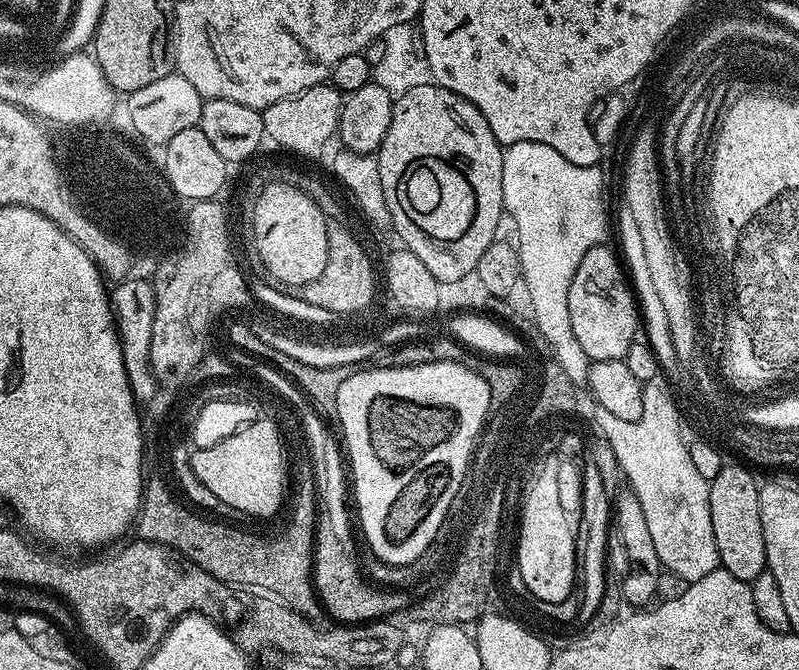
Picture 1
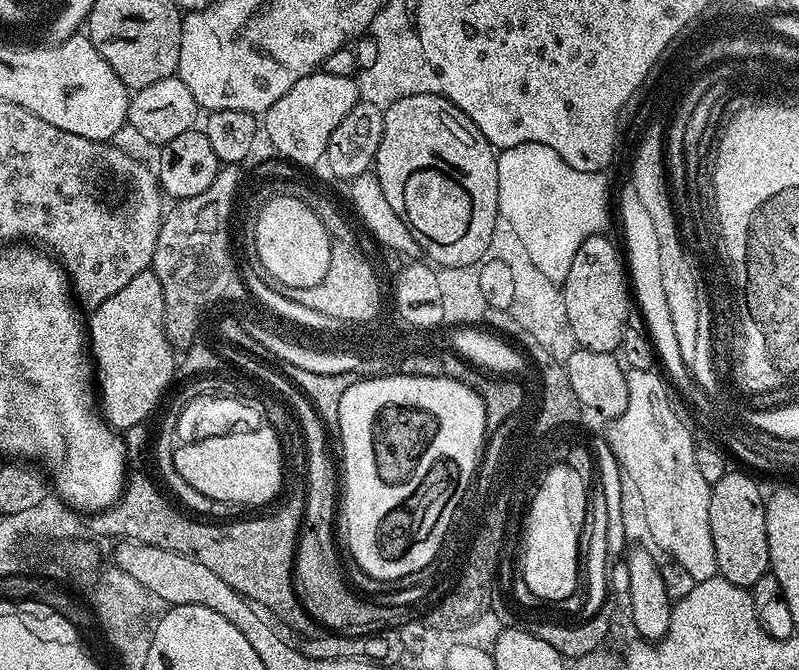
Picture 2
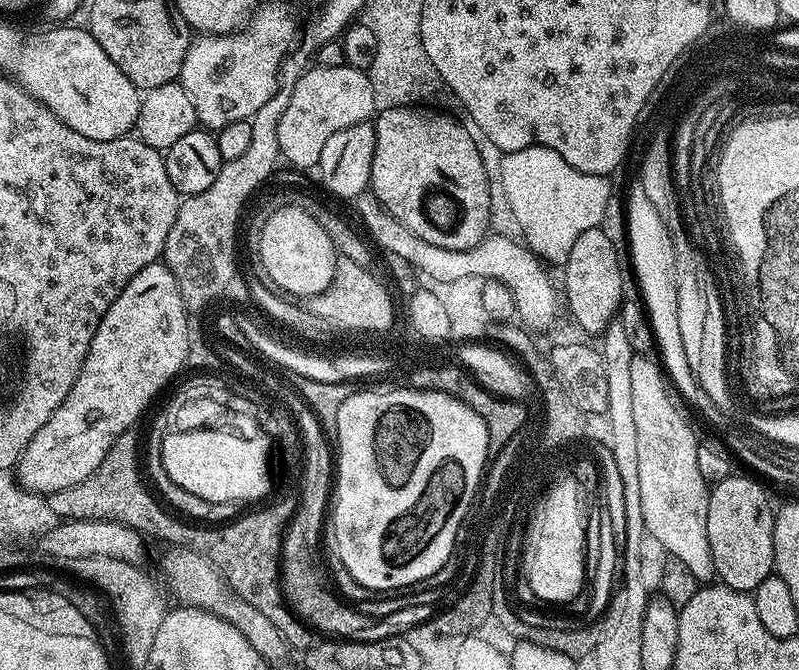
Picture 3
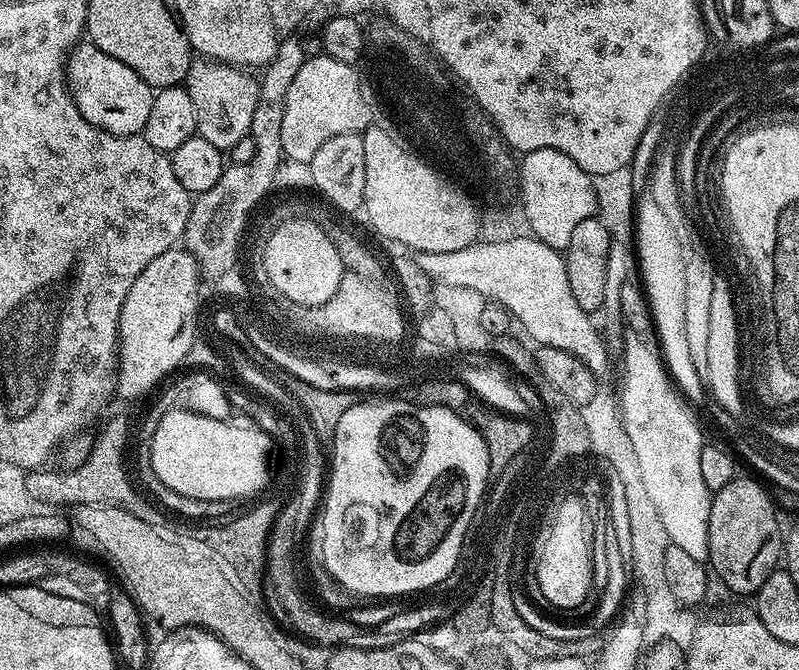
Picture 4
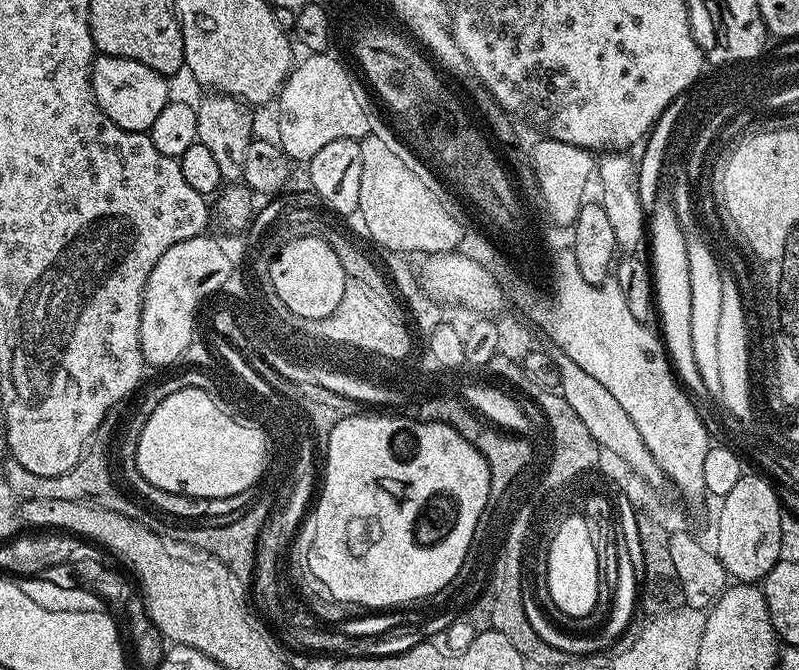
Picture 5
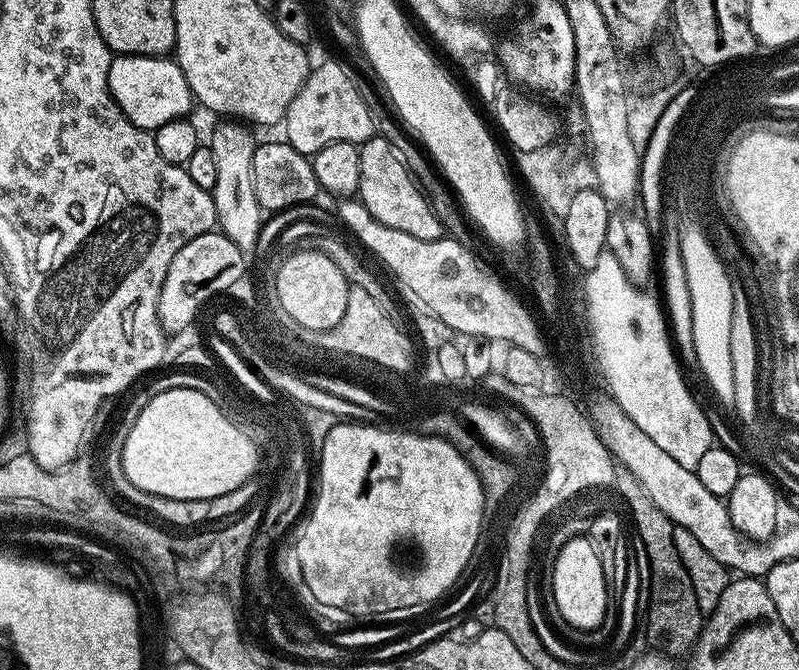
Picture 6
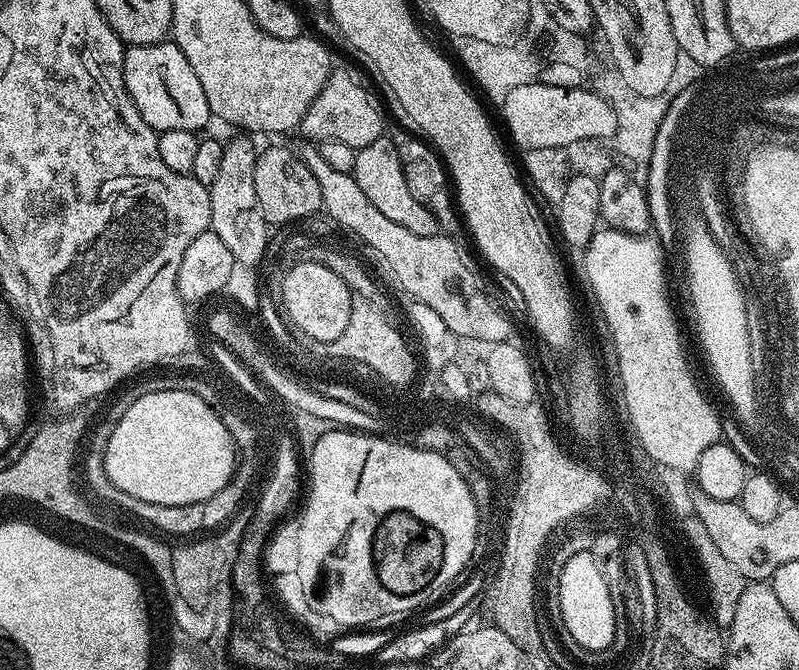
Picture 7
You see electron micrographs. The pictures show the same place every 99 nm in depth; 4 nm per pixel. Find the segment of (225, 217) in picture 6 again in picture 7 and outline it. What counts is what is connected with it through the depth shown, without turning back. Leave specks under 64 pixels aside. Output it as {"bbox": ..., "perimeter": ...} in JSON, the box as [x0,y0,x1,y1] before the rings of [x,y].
{"bbox":[210,134,270,265],"perimeter":[[[236,134],[232,141],[227,141],[222,150],[222,163],[214,182],[210,185],[210,210],[212,211],[211,231],[226,242],[226,250],[234,257],[237,265],[256,264],[264,260],[268,250],[270,225],[264,220],[258,206],[258,194],[254,194],[254,166],[258,147],[251,135]]]}

